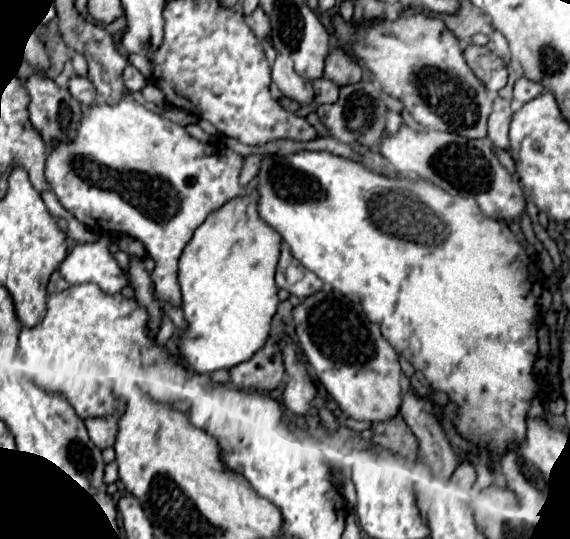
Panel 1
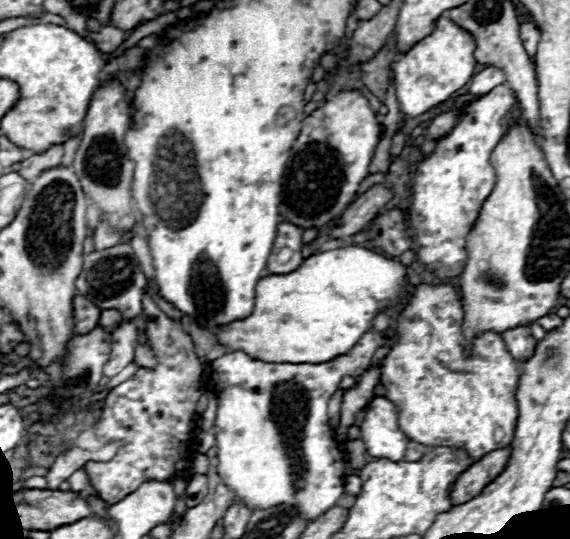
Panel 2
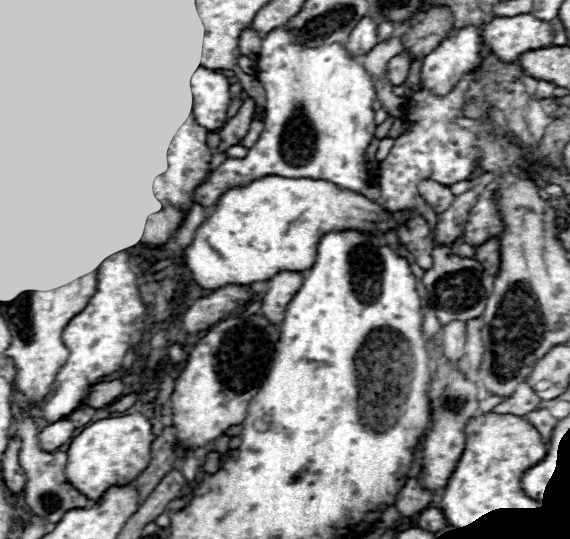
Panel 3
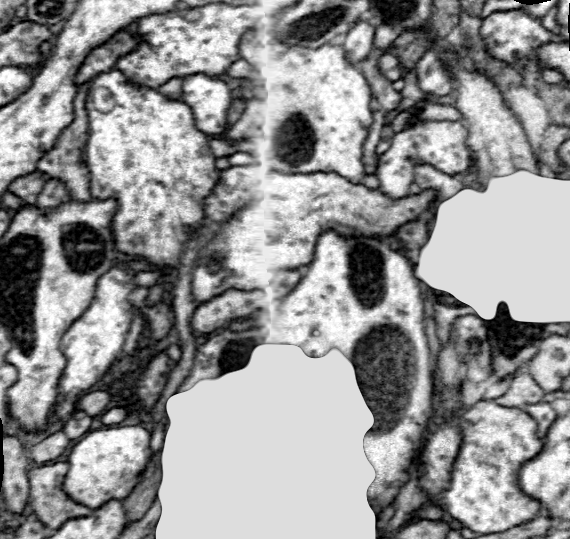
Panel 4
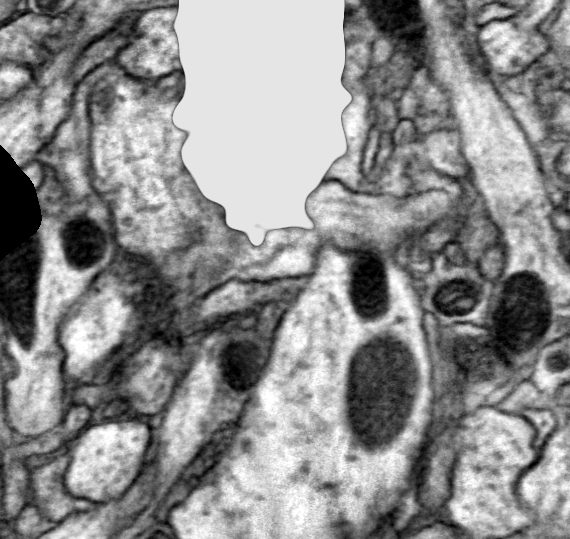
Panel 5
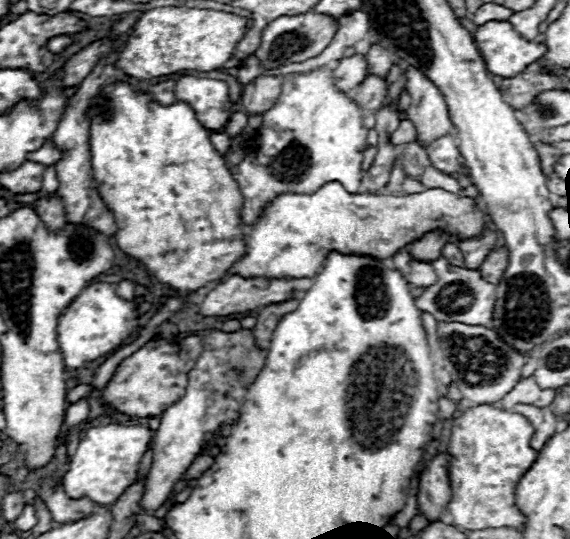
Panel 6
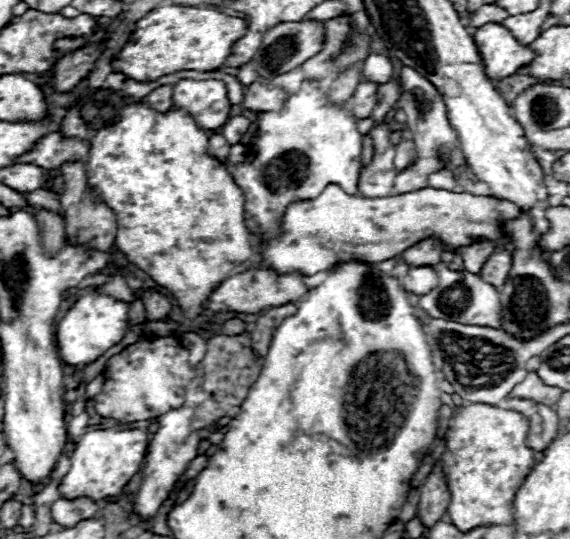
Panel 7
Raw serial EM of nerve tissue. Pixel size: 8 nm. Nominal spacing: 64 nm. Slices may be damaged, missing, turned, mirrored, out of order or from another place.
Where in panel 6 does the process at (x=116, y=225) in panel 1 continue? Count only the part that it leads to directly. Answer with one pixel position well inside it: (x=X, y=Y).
(x=315, y=135)

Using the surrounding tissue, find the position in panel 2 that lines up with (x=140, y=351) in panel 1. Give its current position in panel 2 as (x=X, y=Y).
(x=428, y=348)

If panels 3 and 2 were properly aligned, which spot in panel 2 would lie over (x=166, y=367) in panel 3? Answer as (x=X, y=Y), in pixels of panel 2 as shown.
(x=390, y=157)

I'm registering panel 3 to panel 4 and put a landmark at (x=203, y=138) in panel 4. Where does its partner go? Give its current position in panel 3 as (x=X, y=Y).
(x=203, y=131)

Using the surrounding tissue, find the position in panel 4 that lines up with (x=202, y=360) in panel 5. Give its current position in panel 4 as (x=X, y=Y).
(x=202, y=367)

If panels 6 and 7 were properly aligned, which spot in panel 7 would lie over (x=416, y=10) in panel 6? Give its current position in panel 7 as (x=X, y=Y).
(x=416, y=10)

